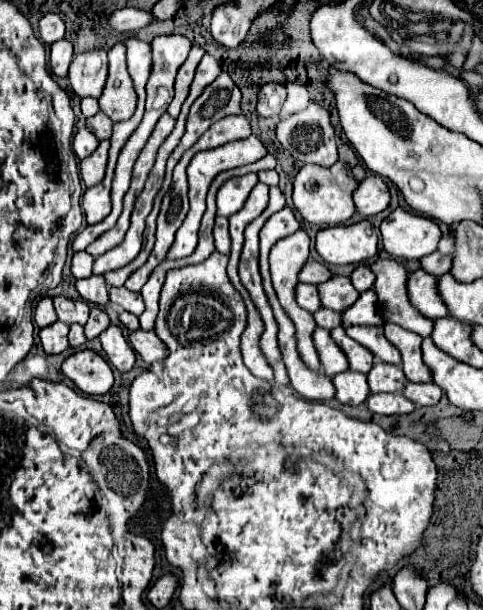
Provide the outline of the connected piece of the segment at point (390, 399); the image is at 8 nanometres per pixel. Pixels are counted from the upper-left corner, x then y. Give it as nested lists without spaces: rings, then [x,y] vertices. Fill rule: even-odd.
[[[371,394],[367,400],[365,400],[365,406],[371,410],[371,412],[377,412],[377,414],[407,414],[407,412],[413,412],[413,404],[403,396],[403,394]]]

